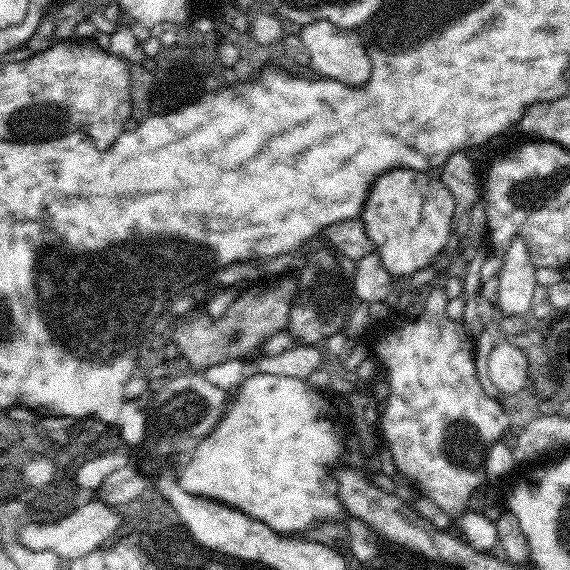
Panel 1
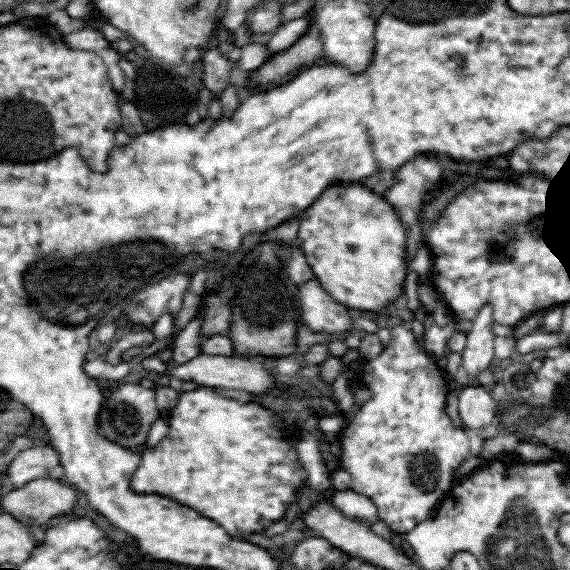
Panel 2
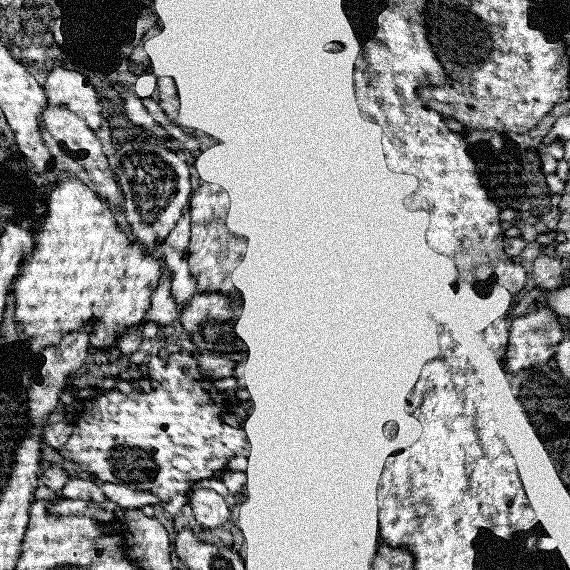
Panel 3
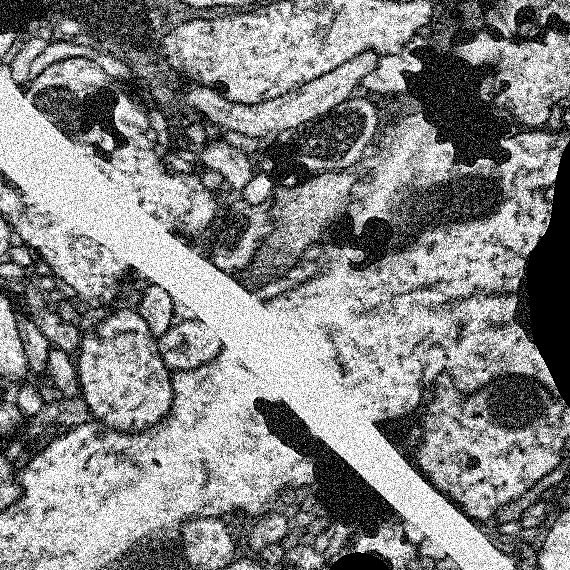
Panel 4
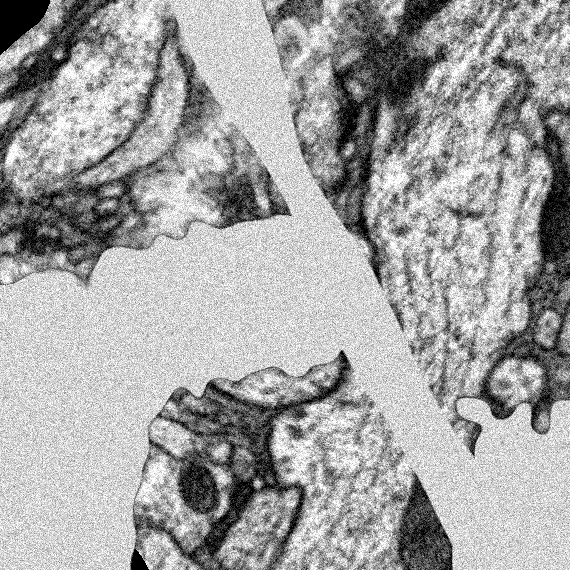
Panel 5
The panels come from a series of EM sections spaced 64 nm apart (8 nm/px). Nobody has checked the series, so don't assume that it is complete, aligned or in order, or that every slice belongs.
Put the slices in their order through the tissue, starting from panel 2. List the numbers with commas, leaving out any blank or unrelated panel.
2, 1, 3, 4, 5

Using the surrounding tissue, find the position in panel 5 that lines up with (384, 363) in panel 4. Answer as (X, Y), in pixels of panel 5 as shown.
(495, 172)

